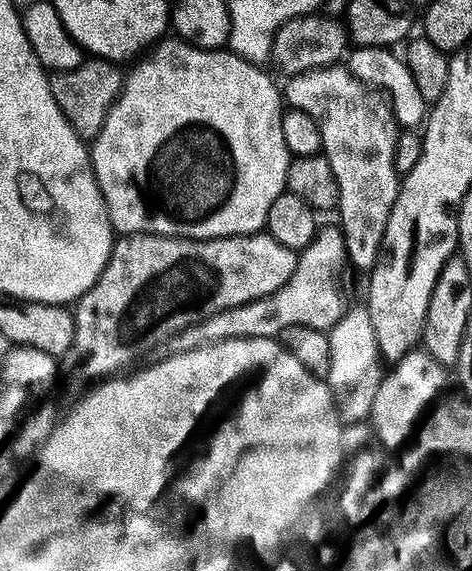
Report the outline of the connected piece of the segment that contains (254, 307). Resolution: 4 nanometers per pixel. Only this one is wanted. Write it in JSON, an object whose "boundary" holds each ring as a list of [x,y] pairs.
{"boundary":[[[323,226],[314,240],[303,251],[298,252],[296,269],[292,277],[276,293],[248,301],[236,309],[224,309],[196,325],[186,327],[173,336],[175,348],[191,351],[207,347],[225,339],[273,339],[281,336],[288,325],[308,325],[308,329],[330,332],[346,316],[346,271],[348,260],[341,226]]]}

